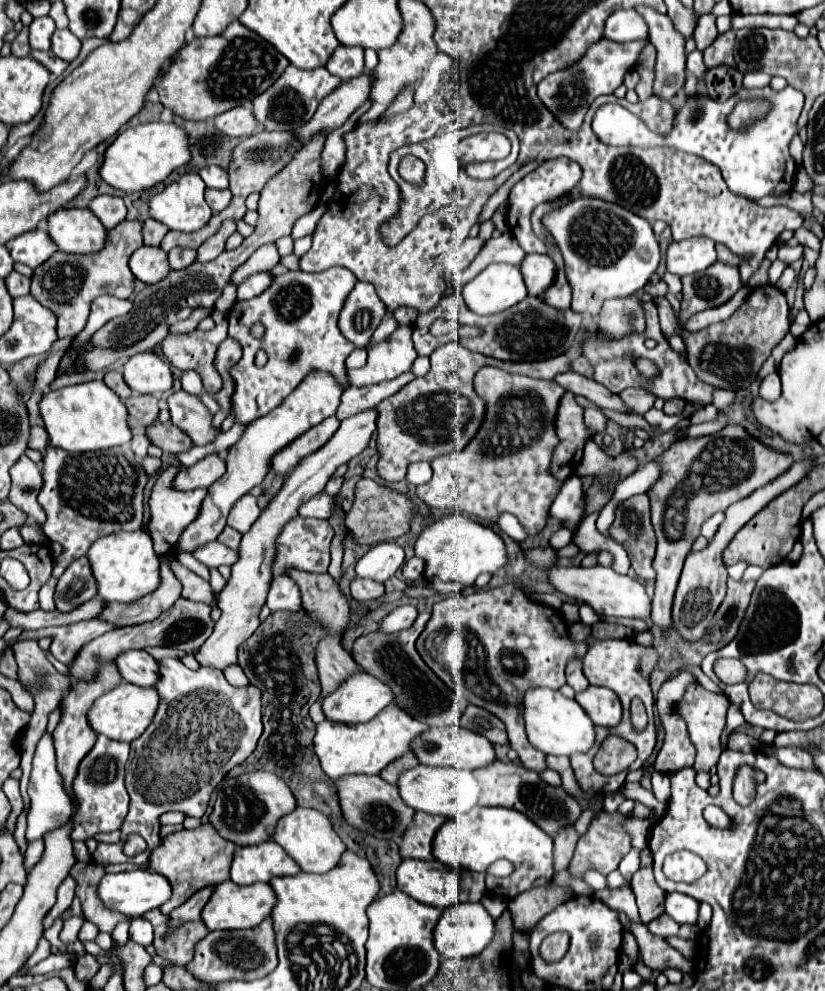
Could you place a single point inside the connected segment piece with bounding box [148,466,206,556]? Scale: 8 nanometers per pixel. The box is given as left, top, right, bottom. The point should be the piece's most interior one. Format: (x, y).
(171, 511)

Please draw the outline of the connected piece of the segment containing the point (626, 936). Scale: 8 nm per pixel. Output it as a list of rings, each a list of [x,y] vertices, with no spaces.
[[[625,931],[622,938],[622,950],[625,954],[628,954],[632,960],[632,970],[635,969],[638,957],[638,946],[634,935],[630,931]]]

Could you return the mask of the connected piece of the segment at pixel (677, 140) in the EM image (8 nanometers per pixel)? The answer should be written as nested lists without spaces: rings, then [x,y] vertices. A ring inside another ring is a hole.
[[[770,86],[744,90],[740,88],[736,96],[726,102],[716,102],[706,96],[686,98],[686,104],[678,110],[674,128],[668,136],[660,138],[660,146],[676,148],[688,154],[696,154],[722,170],[722,178],[734,194],[760,200],[764,196],[780,196],[792,188],[792,178],[796,174],[796,162],[788,152],[788,144],[794,134],[798,134],[796,120],[804,106],[804,94],[786,86],[780,92],[774,92]],[[764,98],[770,102],[770,110],[764,118],[756,120],[752,126],[734,130],[728,126],[728,116],[740,100]],[[782,180],[782,188],[776,188]]]

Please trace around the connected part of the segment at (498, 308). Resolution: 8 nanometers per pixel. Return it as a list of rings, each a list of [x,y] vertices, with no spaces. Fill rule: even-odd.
[[[490,264],[464,286],[466,306],[480,316],[498,314],[526,296],[520,268],[512,264]]]

